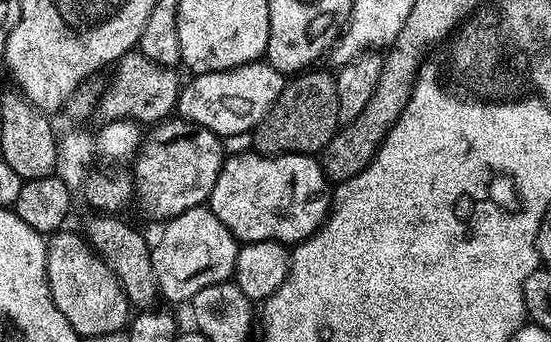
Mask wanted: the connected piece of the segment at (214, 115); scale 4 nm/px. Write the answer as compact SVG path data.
M265 60L249 62L231 70L196 74L189 80L187 86L185 83L179 89L177 113L187 122L208 128L223 139L236 133L251 133L287 83L283 74Z

